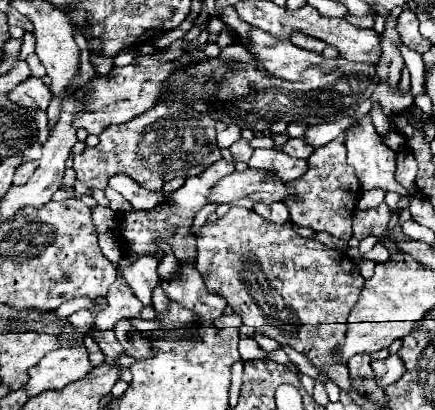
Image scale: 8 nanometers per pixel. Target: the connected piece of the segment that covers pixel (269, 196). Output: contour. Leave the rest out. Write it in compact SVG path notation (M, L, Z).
M247 168L243 172L233 172L223 178L211 192L209 200L215 204L231 204L239 198L249 196L253 202L275 202L283 200L291 188L287 182L275 180L275 176L267 176L267 172L255 172L255 168Z

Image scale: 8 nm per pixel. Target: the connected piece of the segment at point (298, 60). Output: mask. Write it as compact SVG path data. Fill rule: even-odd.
M253 28L249 52L261 60L261 68L271 76L285 80L301 80L301 74L309 68L319 66L325 58L321 52L307 52L291 44L291 40L275 40L269 32Z

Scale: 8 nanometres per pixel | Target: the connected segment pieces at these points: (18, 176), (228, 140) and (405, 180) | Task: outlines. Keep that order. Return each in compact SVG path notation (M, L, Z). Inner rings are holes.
M23 162L23 164L15 170L13 184L25 184L25 182L31 178L31 174L35 172L35 168L37 168L37 162Z
M232 123L223 131L217 133L216 142L219 148L229 148L240 138L241 128L238 124Z
M403 148L396 159L395 178L397 182L407 189L415 182L417 172L418 165L415 156L411 156L411 152L407 152L407 148Z

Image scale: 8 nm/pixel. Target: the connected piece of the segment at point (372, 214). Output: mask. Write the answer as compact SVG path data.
M385 202L379 204L379 210L367 210L367 212L355 212L353 216L353 236L357 240L363 240L367 236L377 236L381 242L393 240L387 234L387 224L389 224L389 208Z

